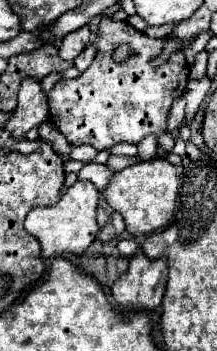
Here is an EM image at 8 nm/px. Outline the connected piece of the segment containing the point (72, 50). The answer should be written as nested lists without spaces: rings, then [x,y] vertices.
[[[83,26],[71,34],[67,34],[61,44],[59,44],[59,56],[63,56],[63,60],[75,60],[79,52],[83,52],[83,48],[91,42],[91,30],[89,26]]]

